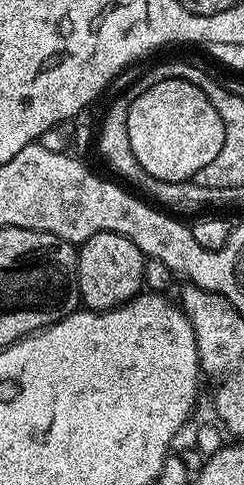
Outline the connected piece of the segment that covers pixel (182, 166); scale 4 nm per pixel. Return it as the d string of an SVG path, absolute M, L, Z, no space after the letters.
M165 80L154 88L147 89L137 98L131 99L128 102L128 131L130 132L130 148L138 164L142 164L142 168L146 168L150 176L173 184L181 184L180 182L186 181L187 178L188 181L195 179L196 174L202 172L202 168L206 168L206 164L210 164L214 156L218 156L218 152L222 152L224 147L222 116L218 116L206 92L202 92L202 88L186 80Z

